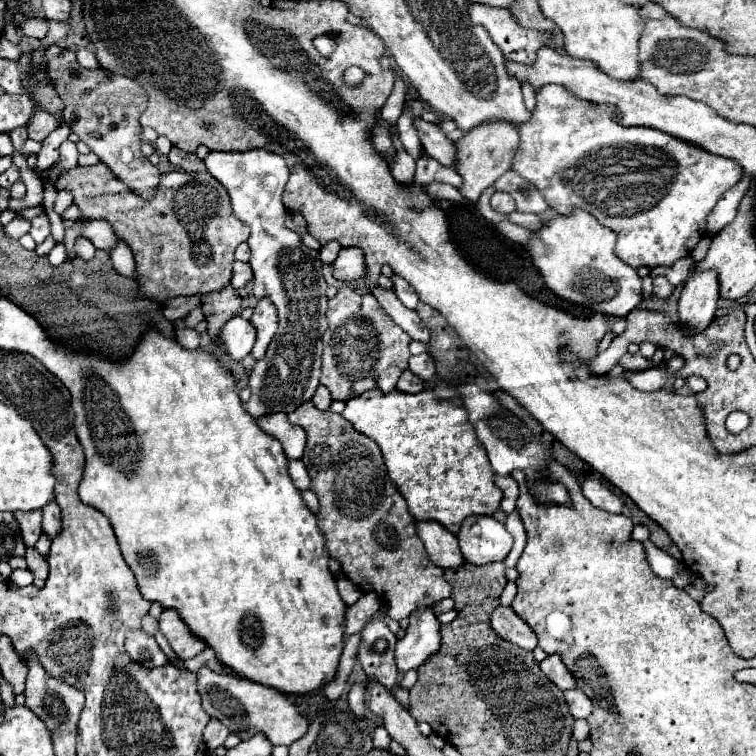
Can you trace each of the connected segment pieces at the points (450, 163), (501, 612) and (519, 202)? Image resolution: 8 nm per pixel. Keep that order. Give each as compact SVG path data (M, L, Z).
M416 119L416 127L420 133L420 143L426 149L426 153L434 159L438 159L442 165L446 167L454 167L456 165L456 143L450 141L446 137L446 133L434 125L434 123L426 123L422 119Z
M498 607L492 613L492 627L498 635L502 635L502 639L508 639L522 649L534 651L534 647L538 645L538 637L532 627L528 627L528 623L524 623L512 607Z
M506 171L496 183L494 183L496 189L500 191L506 191L512 195L512 199L516 201L516 209L520 213L536 213L536 215L542 215L544 211L548 211L548 203L546 199L542 197L542 193L532 187L532 183L520 175L516 175L516 171Z

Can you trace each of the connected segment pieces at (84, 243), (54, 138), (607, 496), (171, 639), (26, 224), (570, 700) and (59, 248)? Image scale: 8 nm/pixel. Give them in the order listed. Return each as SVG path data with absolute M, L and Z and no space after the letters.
M80 235L80 237L77 237L74 244L74 250L76 252L76 256L84 260L92 259L92 257L94 257L95 255L95 252L89 252L90 243L91 241L85 240L85 237L82 235Z
M62 125L60 129L52 131L52 133L44 139L42 151L38 153L38 163L36 163L36 169L38 169L38 171L44 171L44 169L48 169L52 163L58 161L58 157L60 157L58 147L68 139L68 133L70 133L70 127Z
M586 479L582 483L584 497L598 509L604 509L608 513L622 513L622 501L618 495L614 495L606 485L602 485L596 479Z
M164 609L158 621L160 621L160 631L164 633L170 647L180 659L190 659L206 649L206 643L188 629L188 625L180 619L178 611Z
M16 217L10 225L4 227L4 231L6 231L10 237L14 237L14 239L18 239L18 237L24 235L24 233L28 233L28 229L30 229L30 221L24 219L24 217Z
M582 689L564 691L564 697L566 697L566 703L568 703L570 713L572 713L574 719L586 719L586 717L590 715L592 703L590 703L590 699L584 695Z
M58 243L48 254L49 263L57 267L67 259L67 252L63 243Z

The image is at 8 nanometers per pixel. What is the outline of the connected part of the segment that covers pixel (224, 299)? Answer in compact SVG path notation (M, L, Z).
M226 287L226 291L216 291L214 295L202 295L202 311L208 321L208 335L216 339L222 325L242 311L242 299L236 295L234 287Z

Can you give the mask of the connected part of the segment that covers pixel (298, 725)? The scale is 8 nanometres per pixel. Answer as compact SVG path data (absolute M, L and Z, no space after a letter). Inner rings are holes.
M208 667L198 669L196 675L198 675L198 681L196 681L198 693L204 697L202 699L204 711L210 717L226 723L226 727L230 727L230 731L236 733L242 741L250 739L256 731L262 731L270 739L272 745L290 745L292 741L300 739L306 733L308 721L276 689L258 685L258 683L242 679L242 677L218 675L216 671L212 671Z

